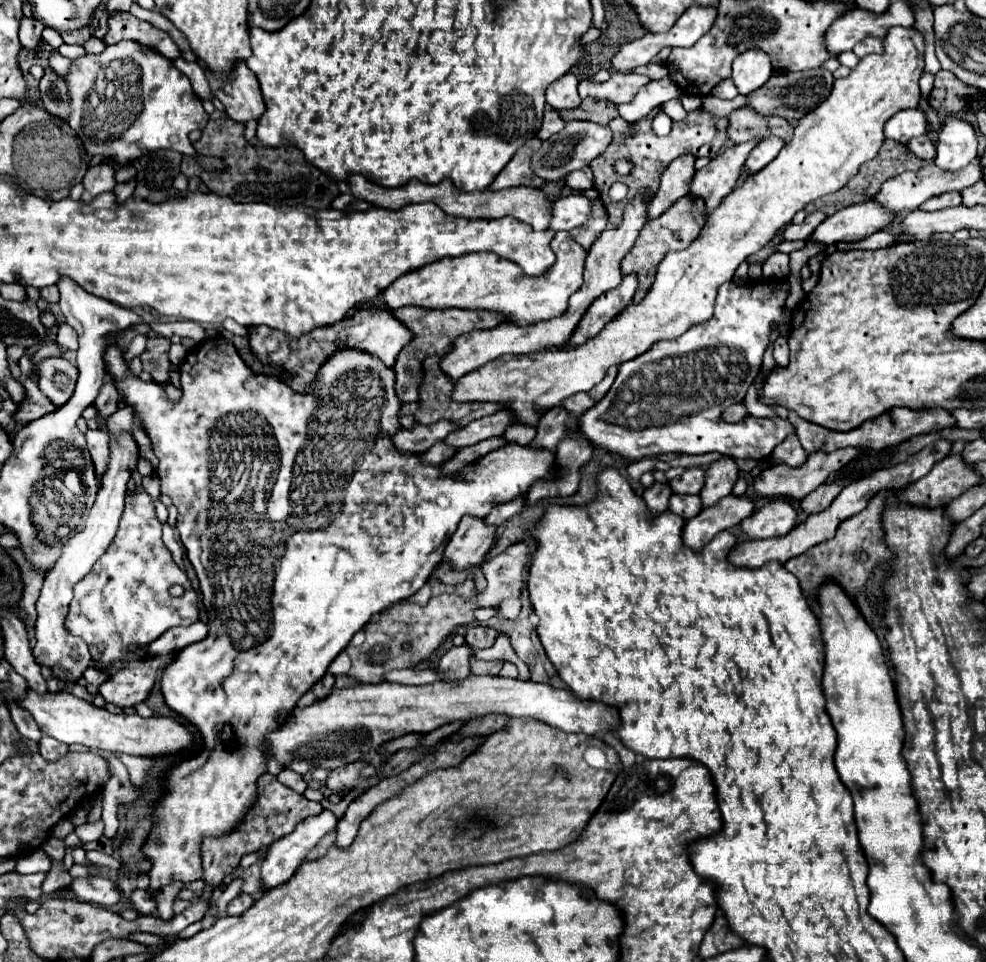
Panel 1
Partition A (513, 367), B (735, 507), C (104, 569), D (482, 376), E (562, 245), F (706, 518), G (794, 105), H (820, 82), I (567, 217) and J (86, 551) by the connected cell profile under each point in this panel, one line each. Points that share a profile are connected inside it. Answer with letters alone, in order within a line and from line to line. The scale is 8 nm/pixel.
A D
B F
C
E
G H
I
J

